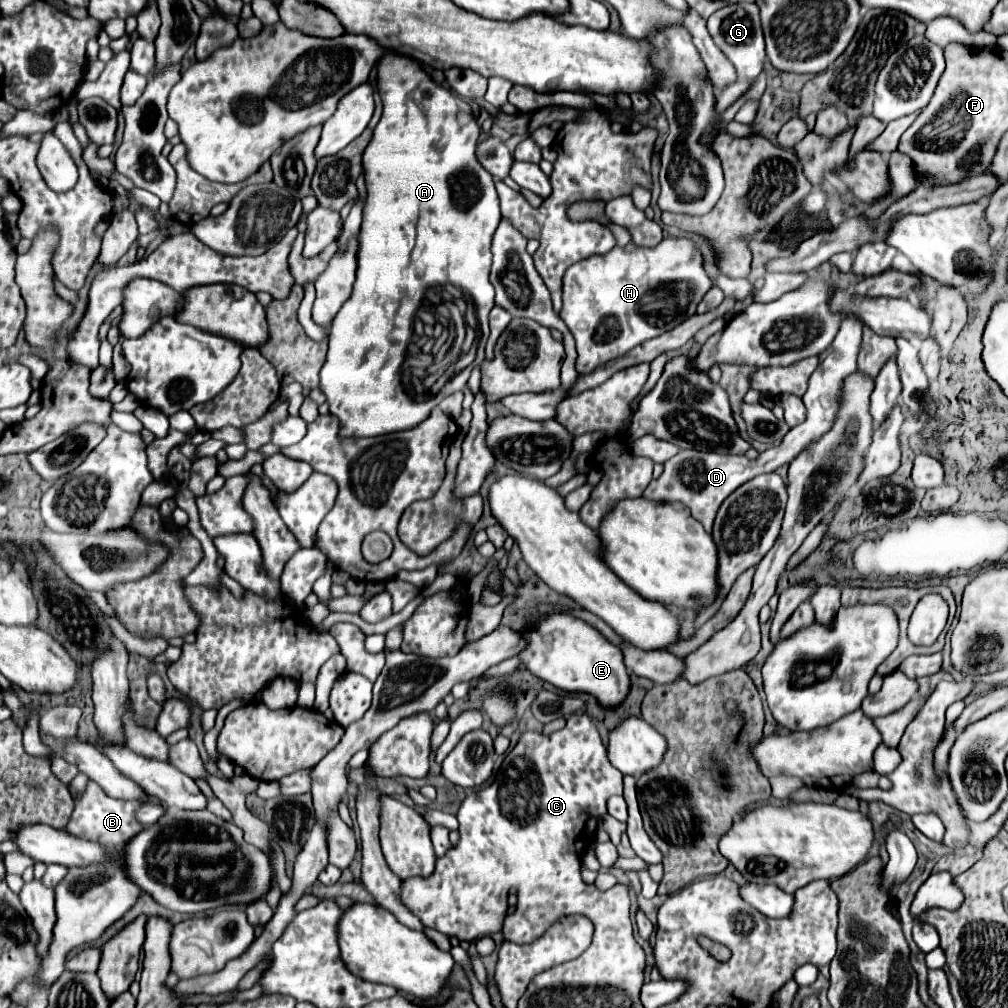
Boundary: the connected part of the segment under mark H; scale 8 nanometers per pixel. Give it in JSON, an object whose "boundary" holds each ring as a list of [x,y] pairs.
{"boundary":[[[664,238],[656,248],[642,248],[636,244],[622,248],[616,246],[608,254],[588,256],[572,264],[564,274],[560,318],[576,340],[576,372],[594,372],[600,364],[624,356],[644,340],[656,338],[672,330],[676,324],[682,324],[688,320],[688,316],[696,314],[696,308],[708,288],[712,288],[712,280],[706,276],[702,254],[696,250],[690,238]]]}

